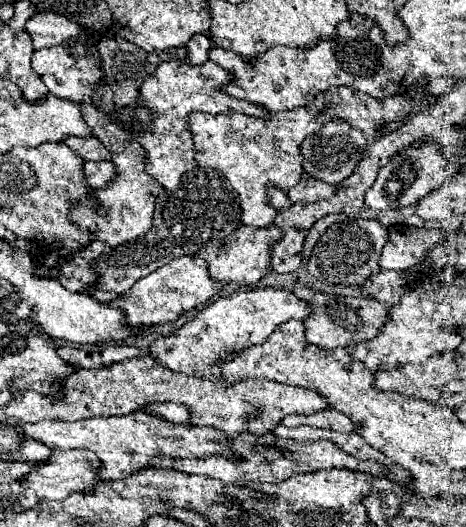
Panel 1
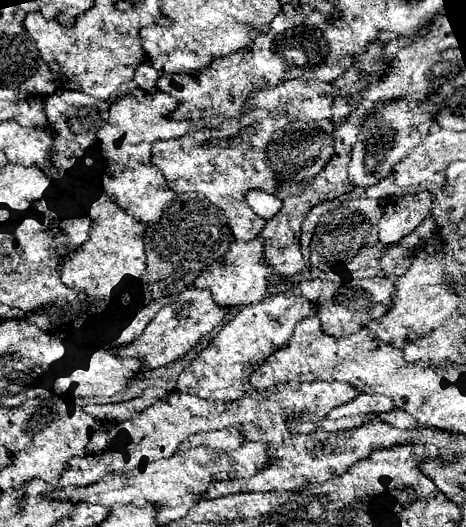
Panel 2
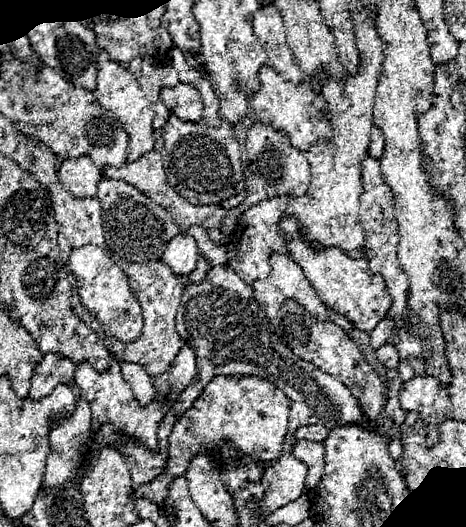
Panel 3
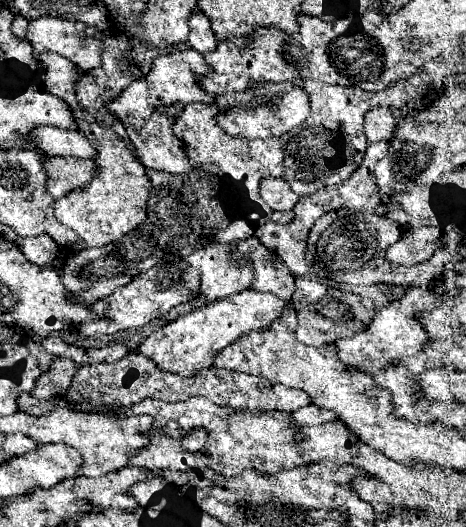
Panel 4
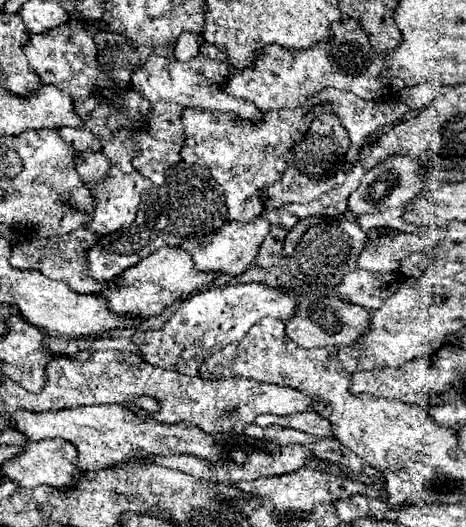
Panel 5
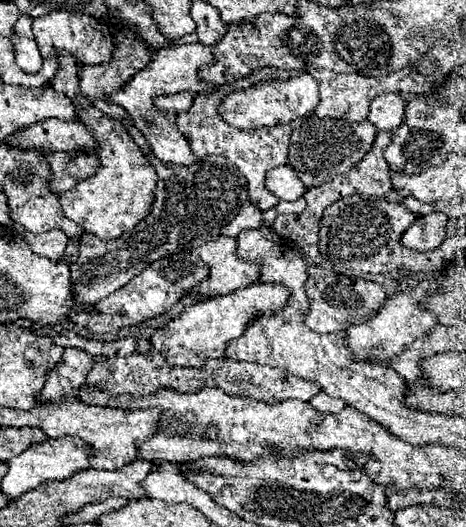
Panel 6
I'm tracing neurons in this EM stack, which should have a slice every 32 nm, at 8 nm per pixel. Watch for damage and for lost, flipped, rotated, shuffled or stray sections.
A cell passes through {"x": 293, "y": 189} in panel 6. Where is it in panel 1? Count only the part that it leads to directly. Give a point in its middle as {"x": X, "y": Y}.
{"x": 279, "y": 198}

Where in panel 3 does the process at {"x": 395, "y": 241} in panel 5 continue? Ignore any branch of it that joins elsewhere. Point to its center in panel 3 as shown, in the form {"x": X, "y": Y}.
{"x": 183, "y": 99}

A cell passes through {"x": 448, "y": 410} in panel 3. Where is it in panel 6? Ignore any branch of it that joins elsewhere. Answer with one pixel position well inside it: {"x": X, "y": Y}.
{"x": 114, "y": 434}

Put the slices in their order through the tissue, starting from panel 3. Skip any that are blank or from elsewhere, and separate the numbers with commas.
3, 6, 4, 2, 1, 5

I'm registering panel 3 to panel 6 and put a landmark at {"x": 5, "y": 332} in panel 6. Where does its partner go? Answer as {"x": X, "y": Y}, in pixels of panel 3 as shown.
{"x": 409, "y": 470}

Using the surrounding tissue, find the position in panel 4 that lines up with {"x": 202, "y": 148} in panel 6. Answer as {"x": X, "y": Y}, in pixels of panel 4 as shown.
{"x": 193, "y": 156}

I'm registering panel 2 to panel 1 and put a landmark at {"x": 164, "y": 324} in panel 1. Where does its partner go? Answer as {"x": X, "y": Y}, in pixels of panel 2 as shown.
{"x": 187, "y": 357}

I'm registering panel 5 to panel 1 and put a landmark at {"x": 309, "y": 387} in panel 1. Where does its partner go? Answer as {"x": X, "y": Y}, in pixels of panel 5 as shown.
{"x": 285, "y": 385}

